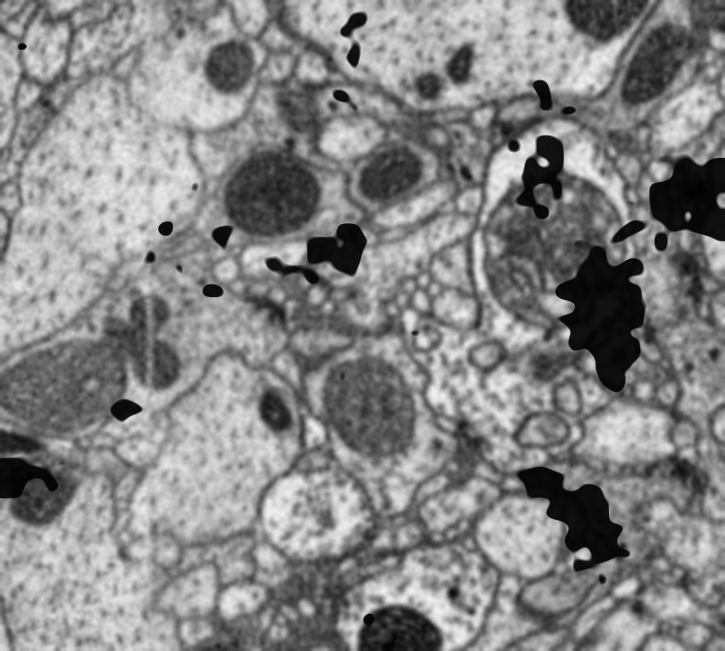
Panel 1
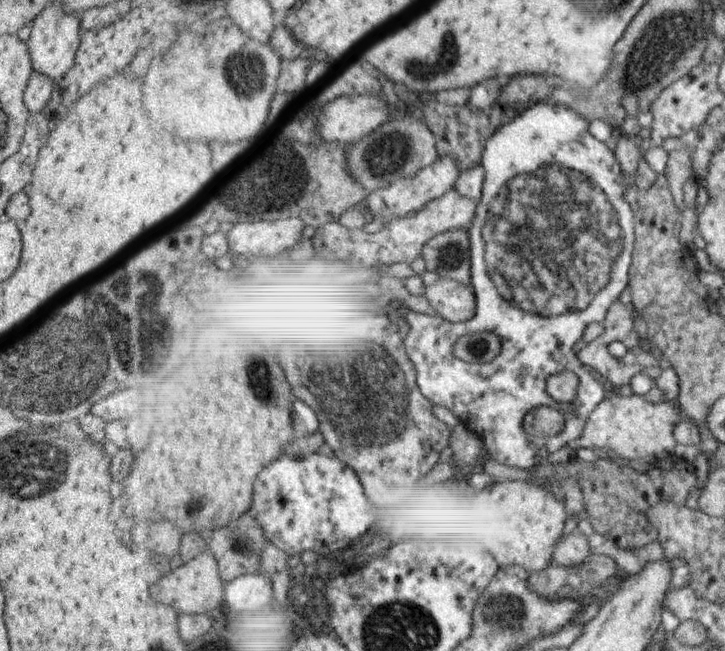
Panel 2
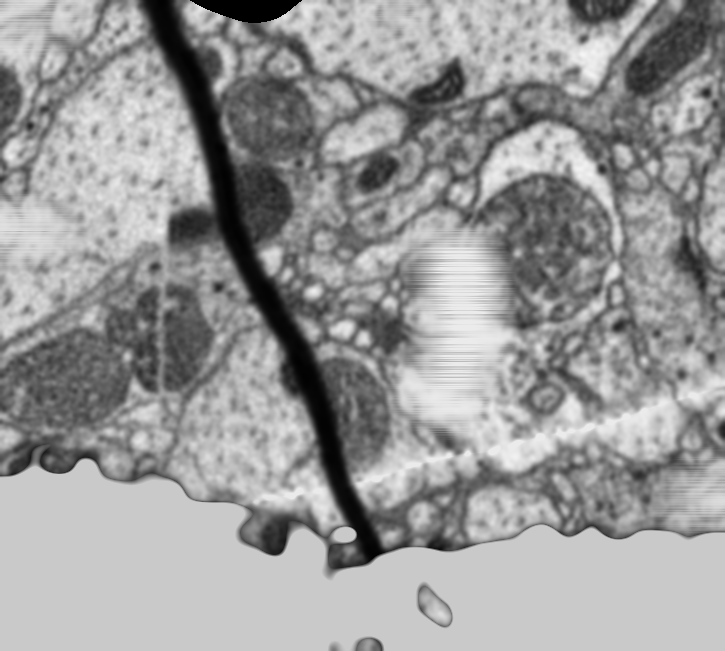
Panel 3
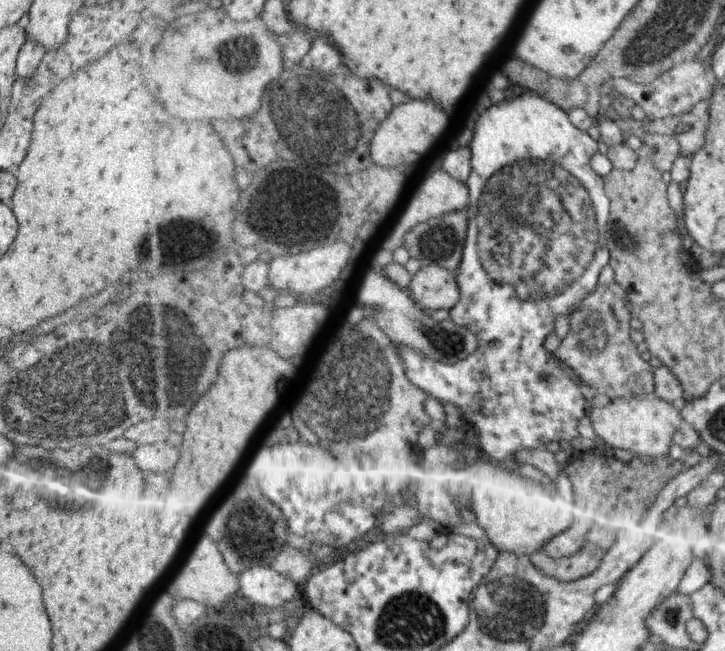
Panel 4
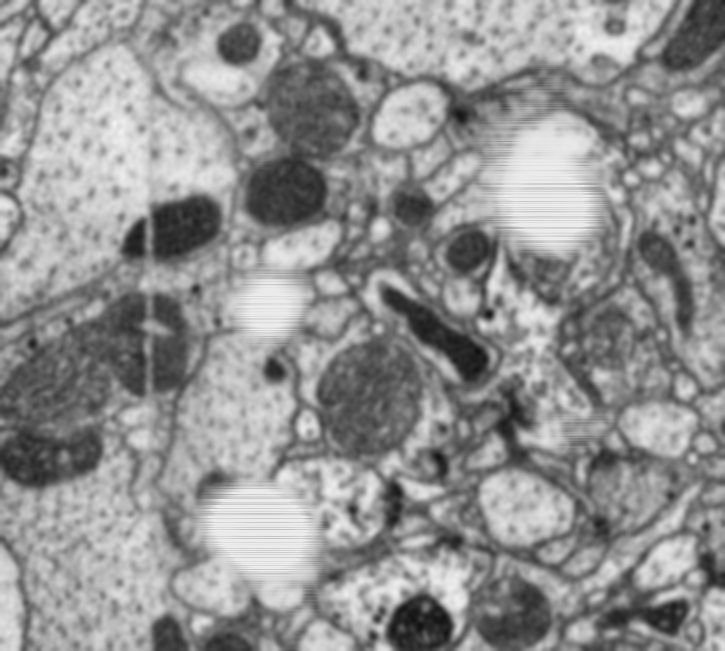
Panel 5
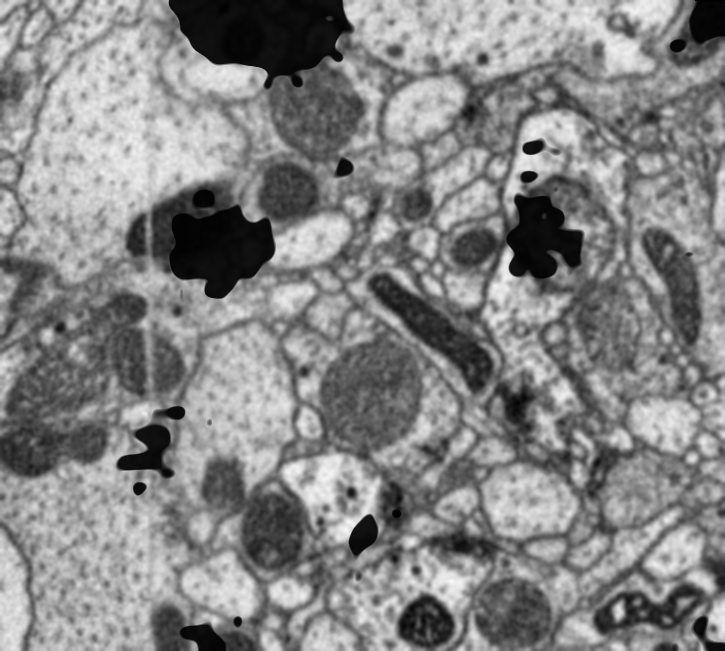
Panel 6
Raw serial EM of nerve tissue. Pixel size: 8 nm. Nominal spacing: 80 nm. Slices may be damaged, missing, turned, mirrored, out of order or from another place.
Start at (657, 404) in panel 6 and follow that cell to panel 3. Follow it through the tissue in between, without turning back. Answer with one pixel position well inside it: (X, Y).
(652, 436)

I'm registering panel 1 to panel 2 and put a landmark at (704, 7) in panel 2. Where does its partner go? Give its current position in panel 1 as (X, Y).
(711, 16)

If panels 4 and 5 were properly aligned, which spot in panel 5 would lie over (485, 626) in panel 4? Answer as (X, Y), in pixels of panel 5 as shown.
(486, 632)

